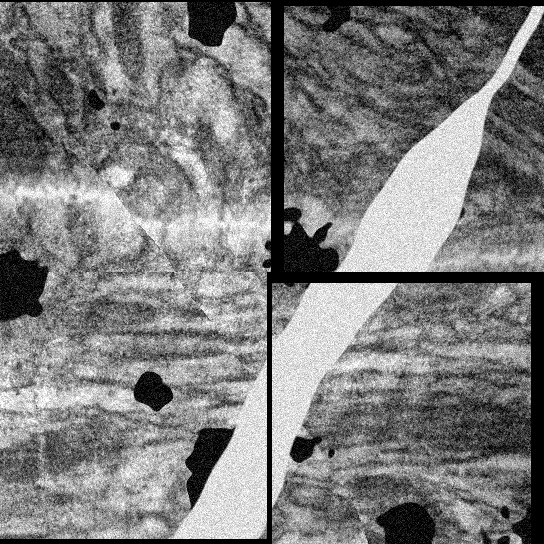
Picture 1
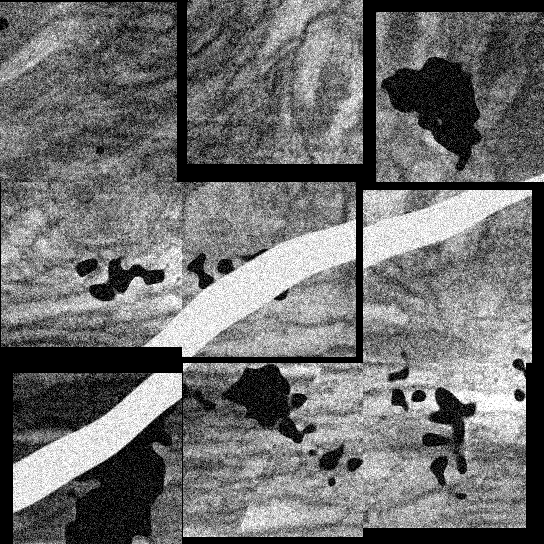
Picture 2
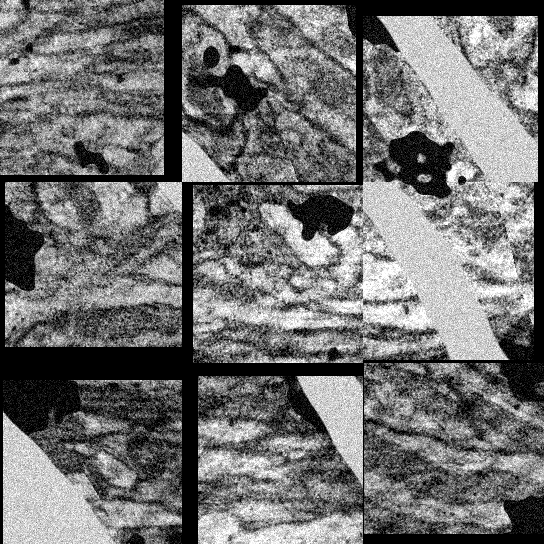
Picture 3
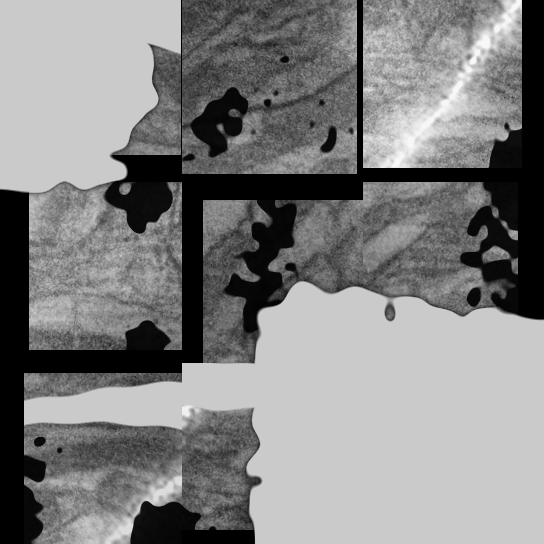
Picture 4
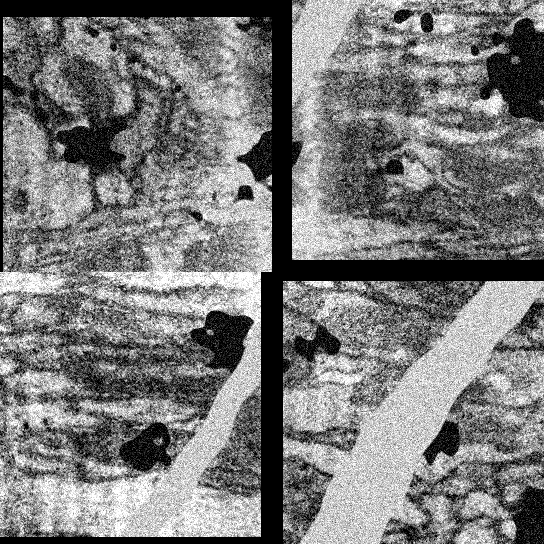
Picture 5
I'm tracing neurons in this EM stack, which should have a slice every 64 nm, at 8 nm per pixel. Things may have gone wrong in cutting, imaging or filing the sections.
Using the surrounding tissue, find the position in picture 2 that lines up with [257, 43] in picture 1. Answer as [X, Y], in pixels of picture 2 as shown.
[271, 14]

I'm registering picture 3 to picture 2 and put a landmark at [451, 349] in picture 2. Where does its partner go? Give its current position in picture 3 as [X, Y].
[94, 327]

